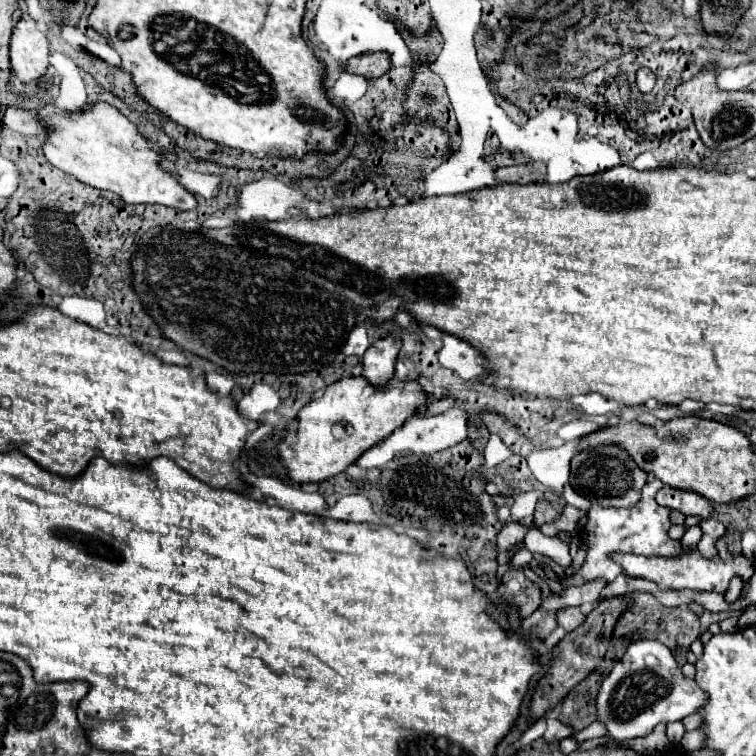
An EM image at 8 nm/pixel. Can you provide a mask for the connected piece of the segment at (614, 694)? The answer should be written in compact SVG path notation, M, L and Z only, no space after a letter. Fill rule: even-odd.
M636 640L628 646L622 660L616 662L610 676L602 682L598 700L598 722L602 722L608 728L608 736L614 740L632 740L638 736L646 736L658 722L676 722L686 718L688 714L694 714L698 706L706 706L706 694L702 694L702 688L692 678L686 678L682 670L678 668L672 652L658 640Z

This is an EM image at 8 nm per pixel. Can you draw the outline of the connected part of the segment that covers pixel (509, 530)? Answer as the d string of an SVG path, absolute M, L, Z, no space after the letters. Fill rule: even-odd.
M508 522L508 524L504 524L502 532L498 534L498 550L500 550L500 552L506 552L508 548L514 548L516 544L520 544L520 542L522 542L524 534L526 534L526 526L512 528L512 526L510 526L510 522Z

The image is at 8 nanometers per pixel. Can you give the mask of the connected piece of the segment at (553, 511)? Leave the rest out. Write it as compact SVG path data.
M540 500L538 506L536 506L536 512L534 512L534 518L536 518L536 524L544 524L544 522L554 522L560 512L564 508L564 502L548 502L548 500Z

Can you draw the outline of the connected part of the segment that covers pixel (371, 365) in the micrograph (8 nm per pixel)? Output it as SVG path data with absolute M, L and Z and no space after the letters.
M386 336L376 340L362 356L362 376L374 384L384 384L388 378L392 378L400 346L400 336Z

